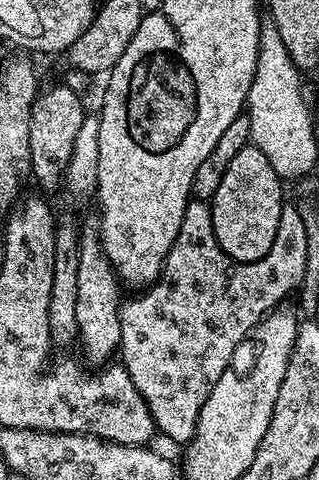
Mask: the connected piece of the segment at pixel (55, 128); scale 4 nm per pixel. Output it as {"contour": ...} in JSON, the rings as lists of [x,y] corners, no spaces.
{"contour":[[[65,85],[43,90],[32,105],[32,117],[28,125],[28,149],[30,150],[30,173],[33,182],[43,187],[41,190],[59,190],[63,182],[66,166],[72,157],[72,145],[76,142],[76,133],[84,123],[87,108],[82,108],[83,96]]]}

